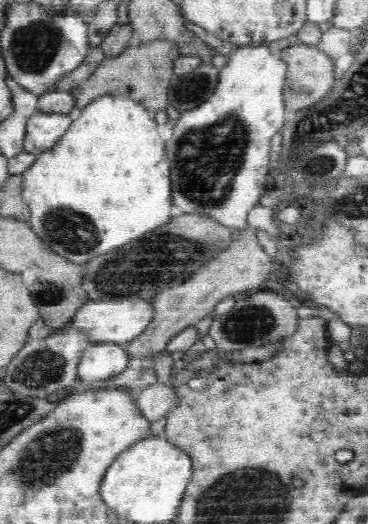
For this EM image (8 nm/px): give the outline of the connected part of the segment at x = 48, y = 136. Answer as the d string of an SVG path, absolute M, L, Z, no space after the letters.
M35 110L26 122L24 149L28 153L38 154L49 150L65 134L74 120L74 115L51 113Z

